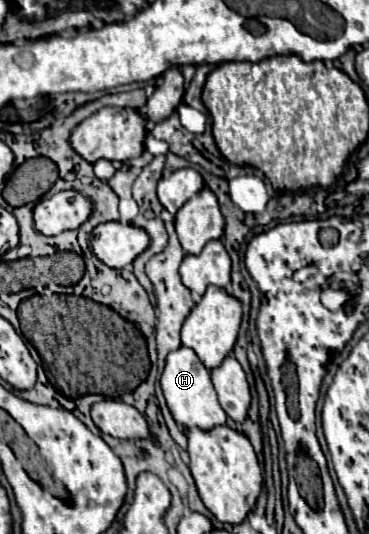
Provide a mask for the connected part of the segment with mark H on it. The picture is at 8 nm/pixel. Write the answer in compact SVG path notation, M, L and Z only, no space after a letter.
M180 347L166 357L166 367L160 377L160 385L162 385L162 393L166 397L168 409L174 417L174 421L178 423L178 427L182 427L182 429L198 427L202 431L210 431L216 425L226 425L228 417L218 403L216 391L210 381L210 371L198 361L198 357L192 349Z

